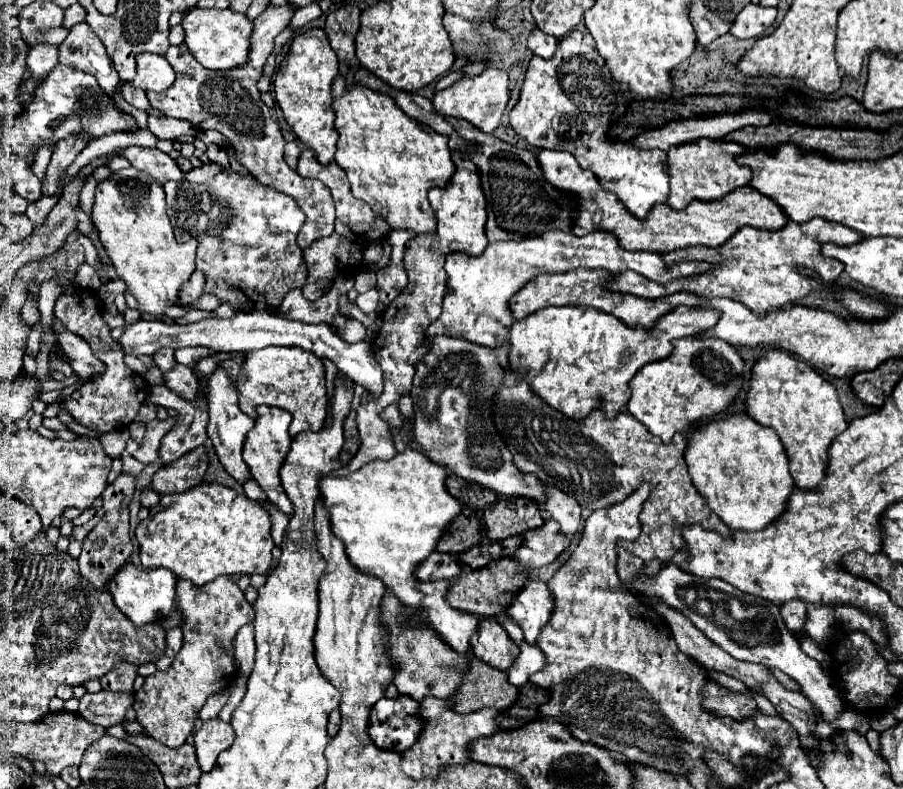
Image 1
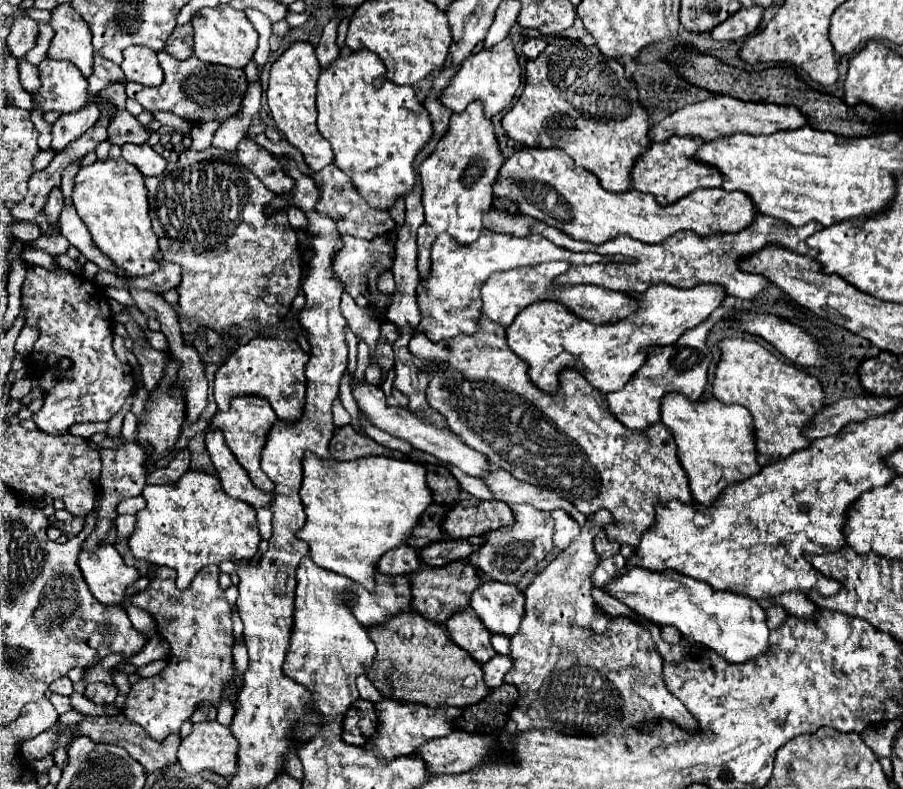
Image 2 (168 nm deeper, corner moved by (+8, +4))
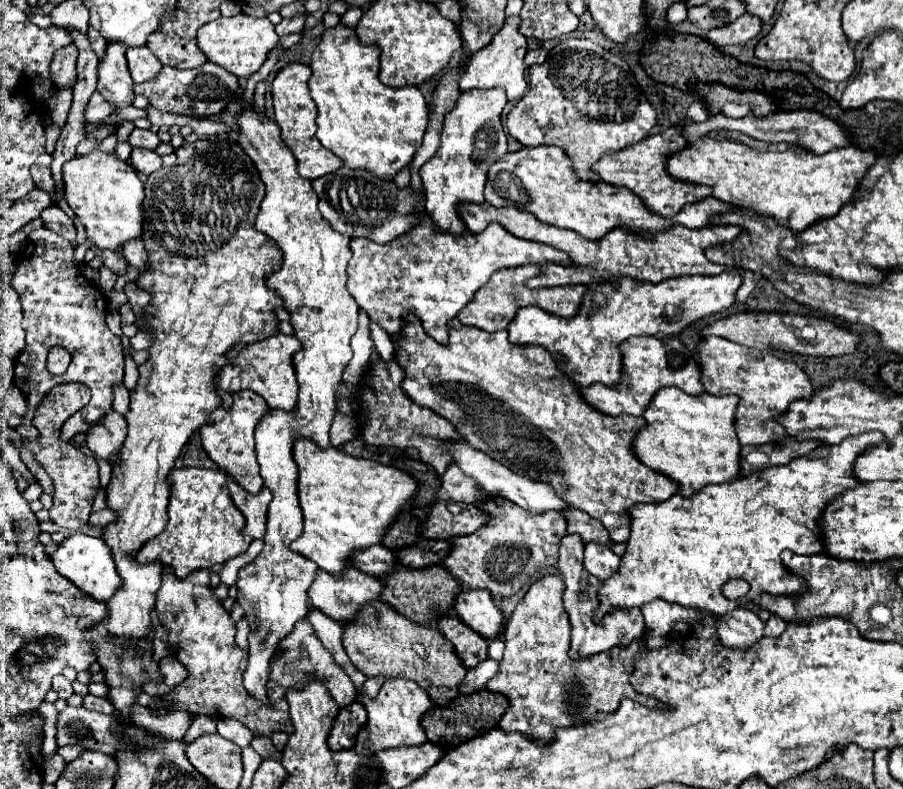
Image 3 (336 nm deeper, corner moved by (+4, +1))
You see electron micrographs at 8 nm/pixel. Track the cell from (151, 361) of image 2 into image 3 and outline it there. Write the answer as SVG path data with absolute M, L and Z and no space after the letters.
M126 282L126 284L124 284L124 294L128 296L128 302L130 302L134 314L136 314L136 316L142 316L142 310L144 310L144 306L150 302L152 296L150 296L148 292L140 290L134 282Z

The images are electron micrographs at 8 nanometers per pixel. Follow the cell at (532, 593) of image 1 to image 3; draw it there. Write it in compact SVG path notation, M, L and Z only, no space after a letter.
M460 590L454 598L454 612L486 640L496 638L504 624L504 616L492 602L488 590Z

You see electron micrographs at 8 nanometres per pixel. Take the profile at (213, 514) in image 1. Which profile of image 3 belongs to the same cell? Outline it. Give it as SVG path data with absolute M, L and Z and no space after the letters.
M174 468L170 472L170 502L168 502L168 524L164 534L146 542L136 554L140 564L154 562L160 558L164 566L174 570L178 578L186 578L190 572L224 564L226 560L248 550L248 538L242 534L244 516L234 506L224 470L206 468Z

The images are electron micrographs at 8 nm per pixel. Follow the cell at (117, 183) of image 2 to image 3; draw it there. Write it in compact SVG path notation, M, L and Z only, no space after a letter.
M94 150L90 154L76 156L64 164L62 180L66 202L86 226L86 234L92 244L116 250L118 246L124 246L124 242L142 236L144 184L136 170L116 154Z

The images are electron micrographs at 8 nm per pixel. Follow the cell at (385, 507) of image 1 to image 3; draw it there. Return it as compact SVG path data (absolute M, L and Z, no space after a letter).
M296 438L292 448L294 462L298 466L298 500L304 516L304 532L298 540L290 544L290 550L296 554L306 556L318 568L326 570L328 574L338 576L346 568L348 556L356 548L368 548L372 544L380 544L386 528L394 522L396 514L406 510L416 494L416 482L402 470L384 466L374 460L354 458L340 448L320 448L310 438Z

